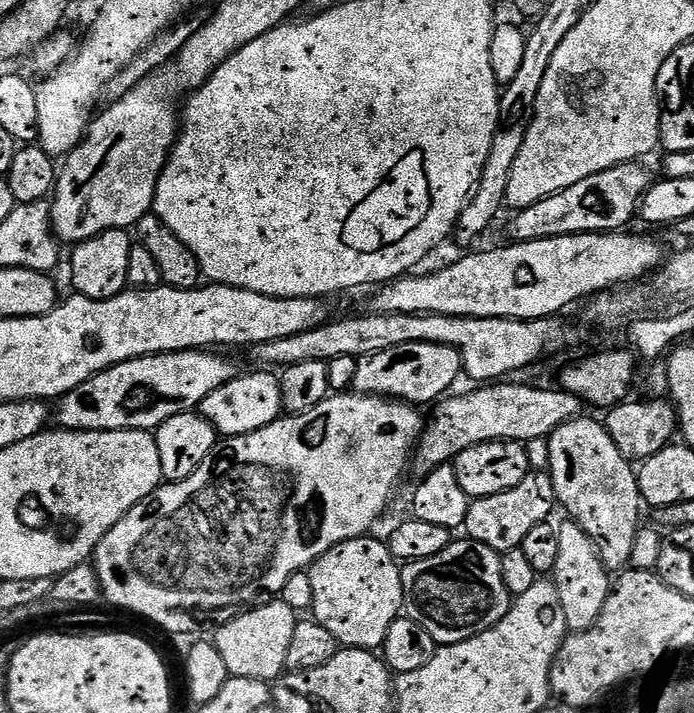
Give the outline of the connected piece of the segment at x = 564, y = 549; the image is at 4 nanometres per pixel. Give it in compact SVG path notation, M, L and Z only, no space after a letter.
M561 523L556 529L558 562L554 562L550 579L558 590L558 602L562 602L562 614L566 614L569 633L585 632L594 626L598 614L602 614L602 606L606 606L606 598L612 593L613 581L608 580L609 569L601 562L595 542L576 523L567 523Z

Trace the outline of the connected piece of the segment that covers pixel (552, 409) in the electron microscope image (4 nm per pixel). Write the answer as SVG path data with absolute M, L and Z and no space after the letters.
M492 382L487 386L473 387L476 388L473 392L464 392L461 396L452 394L441 399L431 409L432 417L429 420L427 417L423 425L414 452L415 463L417 460L424 470L431 470L455 461L456 456L470 446L491 440L542 440L551 436L558 426L581 415L582 401L574 394L555 387L531 388L528 384L508 383L512 382Z

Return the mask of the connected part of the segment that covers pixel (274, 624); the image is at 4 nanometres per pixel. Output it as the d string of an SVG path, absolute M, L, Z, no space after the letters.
M279 598L269 600L272 600L269 604L257 603L252 606L257 606L257 608L249 607L244 610L249 610L249 612L244 612L241 616L226 621L217 630L214 643L218 654L222 654L222 662L226 662L229 676L275 682L285 675L286 653L290 647L290 638L294 634L298 614Z

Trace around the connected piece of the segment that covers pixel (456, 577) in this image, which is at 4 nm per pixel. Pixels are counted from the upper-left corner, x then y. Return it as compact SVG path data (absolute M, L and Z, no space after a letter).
M467 538L453 539L452 543L442 550L442 554L434 554L430 558L409 560L403 565L400 577L404 591L403 615L408 616L418 626L430 633L430 638L438 646L466 642L466 638L474 638L486 630L490 630L512 608L513 596L506 590L506 582L502 582L501 553L477 540Z

